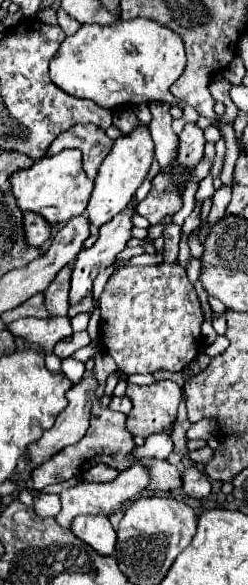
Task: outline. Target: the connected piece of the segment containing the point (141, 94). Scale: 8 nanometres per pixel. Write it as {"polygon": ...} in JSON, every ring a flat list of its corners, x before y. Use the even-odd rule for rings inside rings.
{"polygon":[[119,20,111,26,83,24,73,36,63,40,51,60,49,76,63,92,77,98,89,98,103,108,161,100,183,109,186,102,174,97,169,86,181,76,185,60,183,40,173,30,153,20]]}

